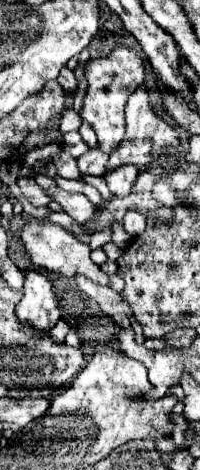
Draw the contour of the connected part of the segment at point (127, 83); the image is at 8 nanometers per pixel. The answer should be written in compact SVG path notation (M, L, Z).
M115 48L107 58L89 60L85 66L85 78L89 82L83 106L79 110L79 116L91 124L91 128L97 134L99 148L101 150L113 150L121 138L125 138L125 104L129 94L141 86L145 72L143 72L143 60L137 56L137 52L129 48Z

